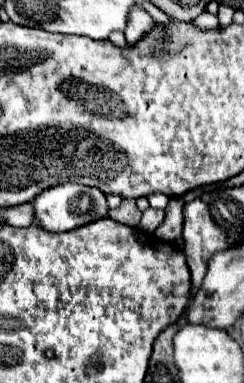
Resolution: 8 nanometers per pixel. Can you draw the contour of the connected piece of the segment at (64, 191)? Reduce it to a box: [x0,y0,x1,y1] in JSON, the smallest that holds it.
[33,183,109,231]

